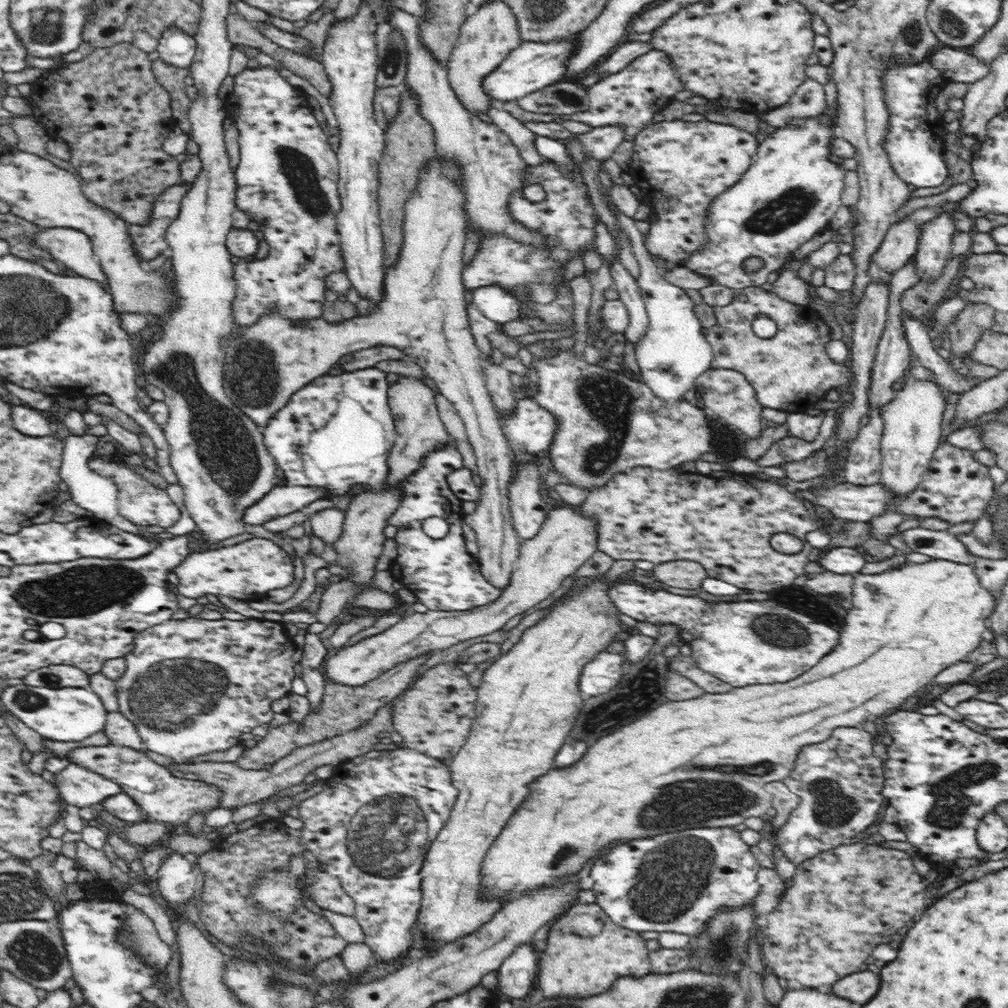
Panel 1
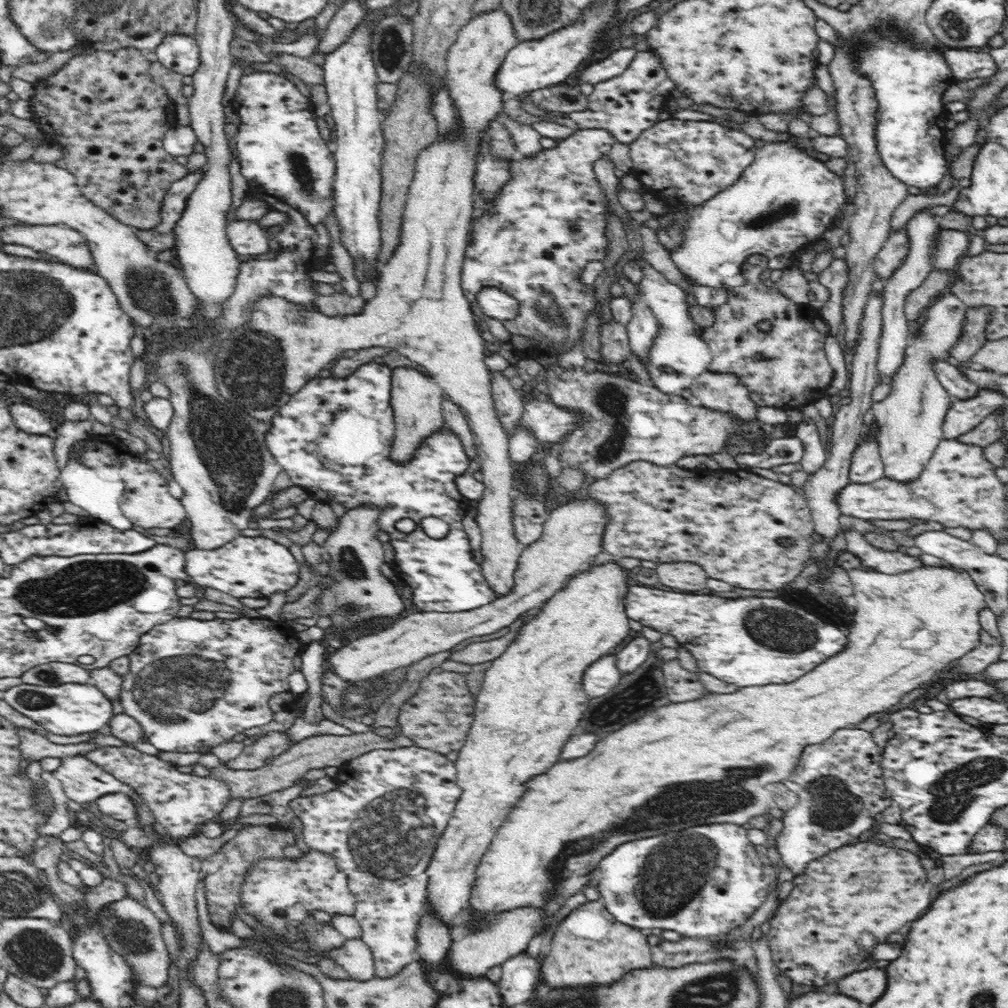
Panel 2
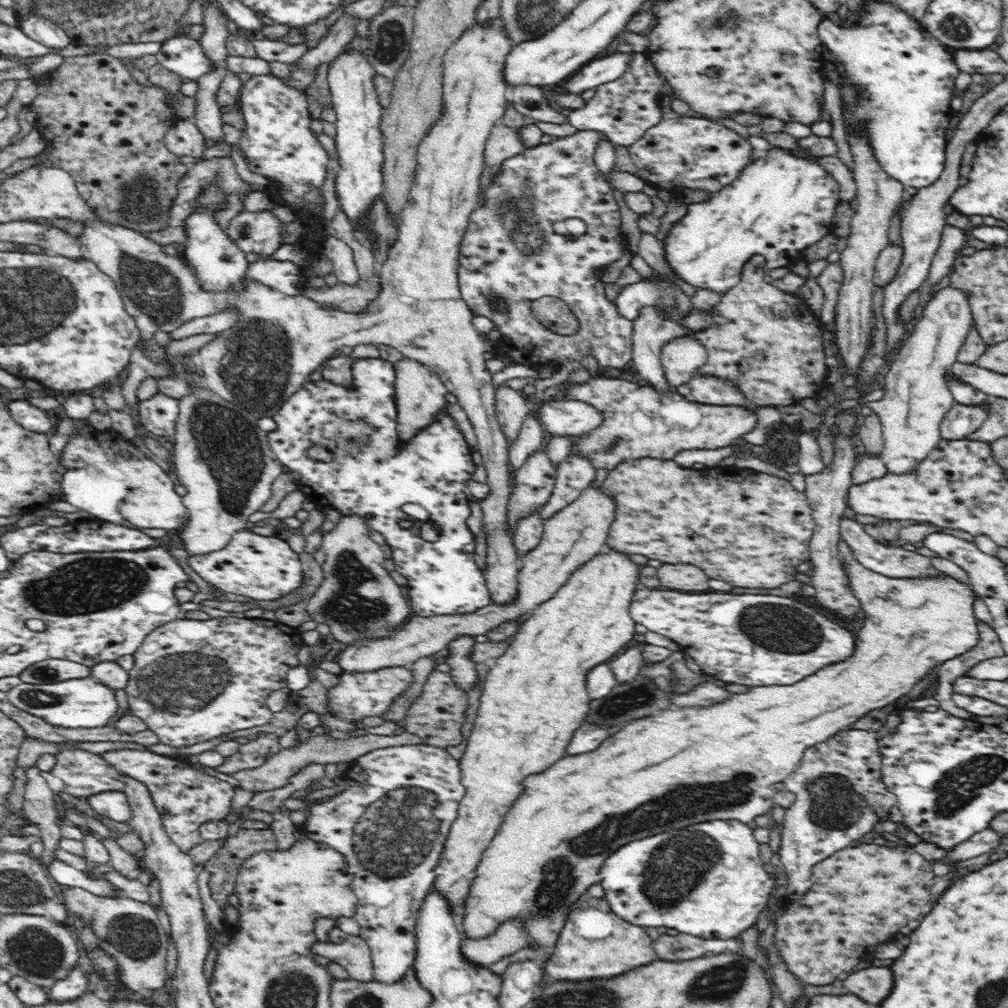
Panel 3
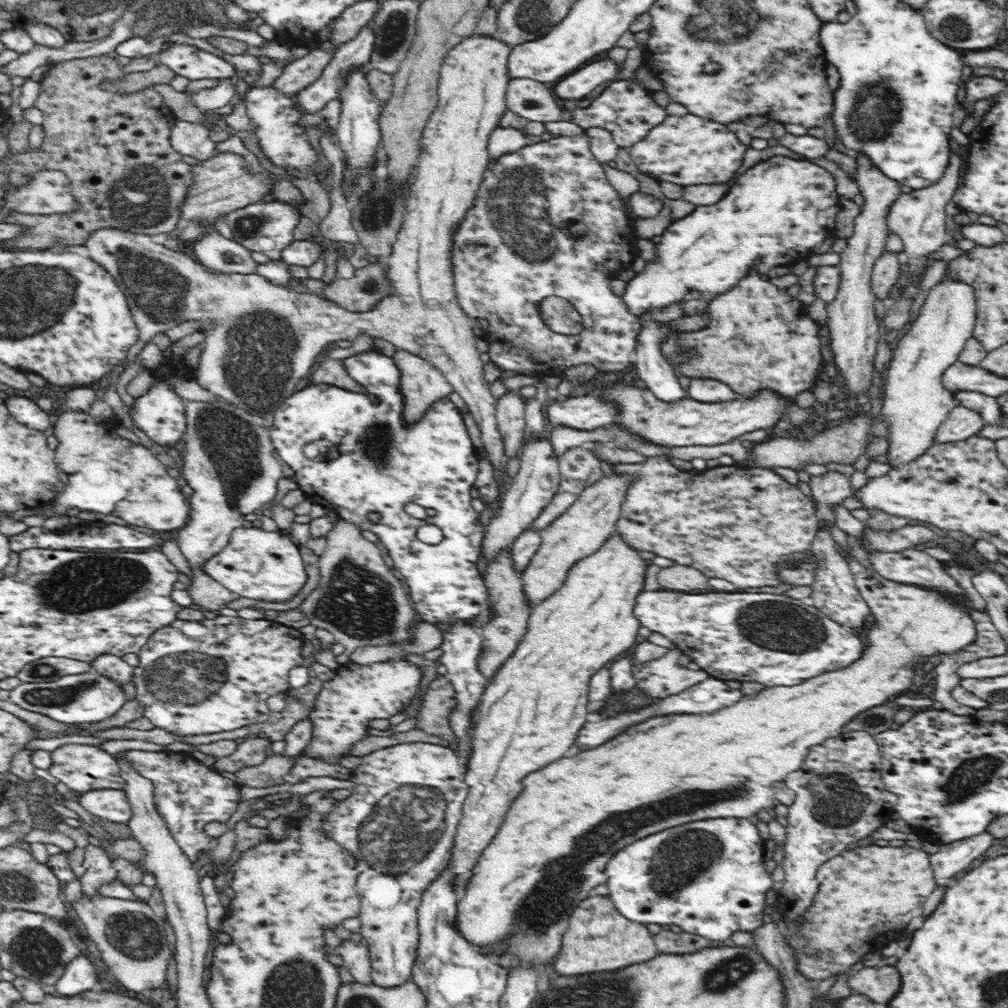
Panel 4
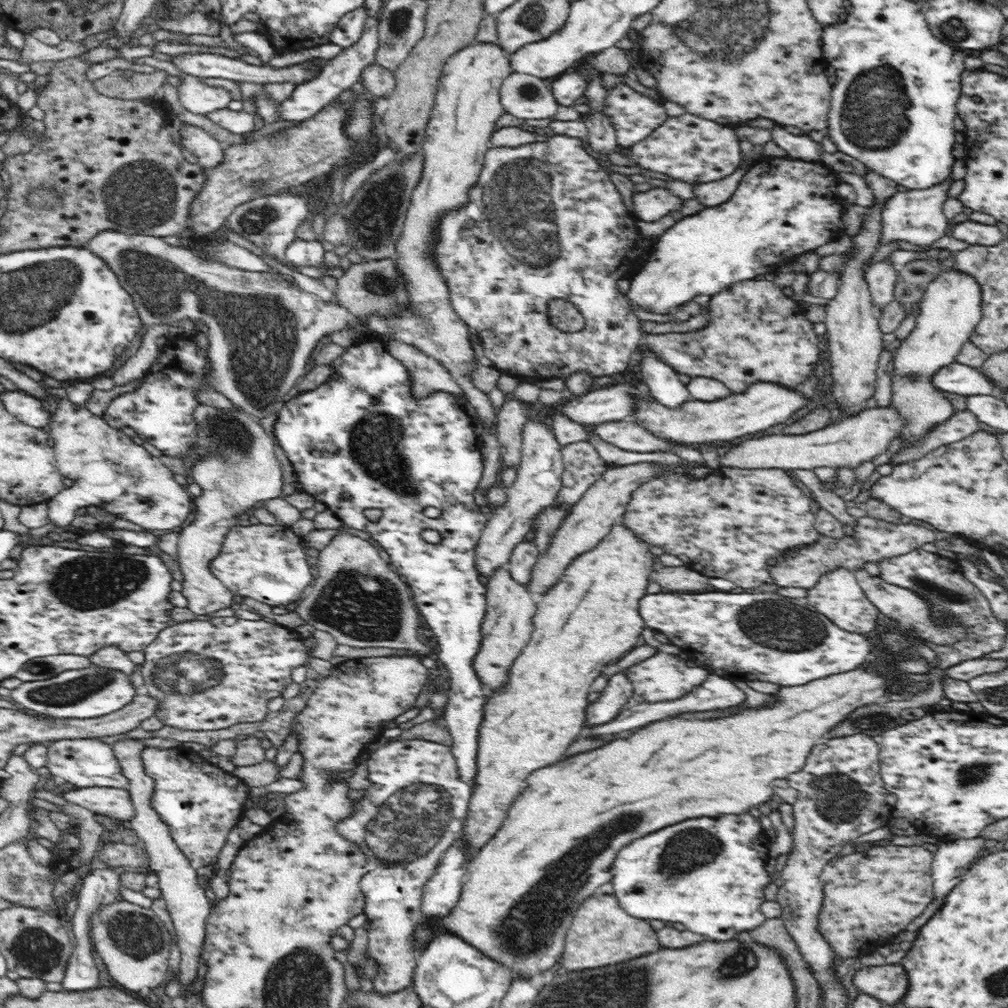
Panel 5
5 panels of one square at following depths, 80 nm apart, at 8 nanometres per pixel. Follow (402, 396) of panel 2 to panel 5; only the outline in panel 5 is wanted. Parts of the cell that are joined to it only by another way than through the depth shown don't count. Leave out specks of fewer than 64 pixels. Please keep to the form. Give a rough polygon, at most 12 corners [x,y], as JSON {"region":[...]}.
{"region":[[390,339],[388,352],[410,373],[418,399],[463,395],[448,369],[416,347]]}

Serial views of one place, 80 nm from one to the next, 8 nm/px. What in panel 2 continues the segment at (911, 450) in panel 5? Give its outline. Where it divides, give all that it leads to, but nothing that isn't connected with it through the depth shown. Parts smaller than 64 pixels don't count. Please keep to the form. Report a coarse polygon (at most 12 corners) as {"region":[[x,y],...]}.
{"region":[[980,388],[974,398],[953,400],[942,429],[958,439],[983,424],[1006,402]]}

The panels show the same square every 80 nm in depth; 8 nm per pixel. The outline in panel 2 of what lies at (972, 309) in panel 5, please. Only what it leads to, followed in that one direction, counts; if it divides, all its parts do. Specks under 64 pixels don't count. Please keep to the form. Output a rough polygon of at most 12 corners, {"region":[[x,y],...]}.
{"region":[[932,303],[872,403],[884,476],[917,479],[953,398],[948,360],[967,306]]}

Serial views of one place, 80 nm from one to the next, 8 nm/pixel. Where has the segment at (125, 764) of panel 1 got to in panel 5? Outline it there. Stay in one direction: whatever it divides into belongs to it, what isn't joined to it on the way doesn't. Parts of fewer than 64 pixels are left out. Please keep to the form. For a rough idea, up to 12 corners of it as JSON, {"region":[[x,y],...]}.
{"region":[[148,747],[154,810],[210,879],[250,787],[191,749]]}

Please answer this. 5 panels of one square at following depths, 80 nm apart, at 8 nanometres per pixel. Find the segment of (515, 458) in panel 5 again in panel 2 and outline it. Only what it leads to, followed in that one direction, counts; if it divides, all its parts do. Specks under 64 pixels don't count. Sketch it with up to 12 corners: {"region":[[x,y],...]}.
{"region":[[500,370],[490,371],[499,421],[512,438],[524,402]]}

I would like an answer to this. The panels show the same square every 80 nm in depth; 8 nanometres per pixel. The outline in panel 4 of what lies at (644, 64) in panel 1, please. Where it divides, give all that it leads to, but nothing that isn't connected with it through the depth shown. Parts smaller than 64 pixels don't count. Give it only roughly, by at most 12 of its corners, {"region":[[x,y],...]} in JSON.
{"region":[[635,79],[612,81],[586,108],[584,130],[602,127],[630,149],[667,117]]}

